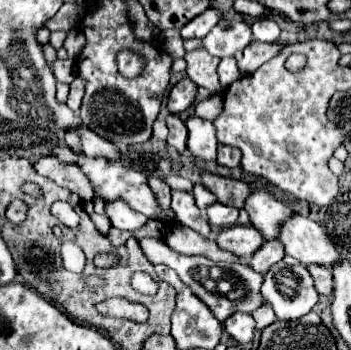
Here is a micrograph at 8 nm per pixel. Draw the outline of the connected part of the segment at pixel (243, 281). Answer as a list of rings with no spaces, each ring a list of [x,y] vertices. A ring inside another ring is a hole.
[[[143,238],[141,250],[145,258],[151,264],[165,264],[173,268],[179,278],[193,290],[195,296],[199,296],[215,314],[219,322],[225,322],[231,314],[235,312],[247,312],[253,314],[265,300],[261,298],[261,284],[263,284],[263,274],[257,274],[251,266],[247,264],[227,264],[227,262],[213,262],[207,256],[185,256],[175,250],[171,250],[163,240],[155,238]]]

